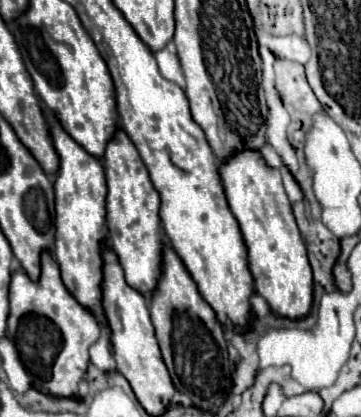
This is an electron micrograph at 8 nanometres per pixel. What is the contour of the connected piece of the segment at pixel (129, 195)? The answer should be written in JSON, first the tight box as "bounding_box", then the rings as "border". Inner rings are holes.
{"bounding_box":[102,128,162,294],"border":[[[122,128],[114,132],[108,140],[102,156],[106,172],[106,230],[112,250],[118,254],[118,260],[124,268],[126,282],[142,294],[150,294],[158,282],[158,272],[162,264],[162,232],[160,232],[160,196],[154,190],[146,166],[138,156],[136,146],[126,136]],[[114,164],[118,164],[114,172]]]}

